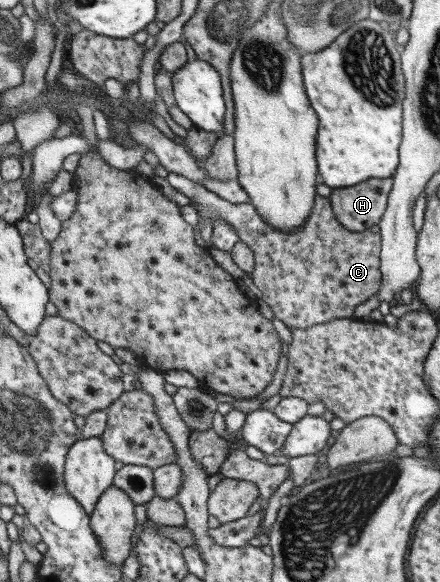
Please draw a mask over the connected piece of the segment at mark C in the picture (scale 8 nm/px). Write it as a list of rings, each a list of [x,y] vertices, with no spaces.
[[[169,172],[169,176],[167,176],[166,180],[169,181],[169,183],[177,189],[177,191],[181,191],[185,197],[189,197],[190,201],[192,201],[192,206],[198,211],[198,215],[201,215],[203,219],[209,219],[211,222],[213,222],[214,219],[224,219],[229,225],[231,225],[231,227],[234,227],[238,238],[245,243],[247,247],[250,247],[253,250],[255,268],[249,277],[251,277],[251,280],[255,286],[257,286],[257,288],[261,291],[261,295],[263,296],[262,299],[272,309],[274,317],[288,326],[288,328],[293,330],[312,331],[318,326],[329,323],[329,321],[333,321],[333,319],[341,320],[345,318],[353,318],[353,311],[355,311],[355,308],[359,304],[365,303],[368,299],[371,299],[371,297],[378,294],[380,291],[380,283],[382,281],[380,263],[380,227],[378,224],[375,224],[374,226],[369,227],[369,229],[360,232],[349,231],[346,227],[343,227],[343,225],[341,225],[339,220],[335,217],[330,198],[317,194],[317,197],[315,198],[315,205],[313,206],[309,217],[306,219],[306,222],[296,230],[284,232],[283,230],[276,230],[273,226],[270,226],[269,223],[267,223],[257,213],[256,207],[250,201],[240,204],[229,203],[226,199],[221,199],[217,194],[207,191],[205,186],[195,183],[182,175],[177,175],[176,173]]]

